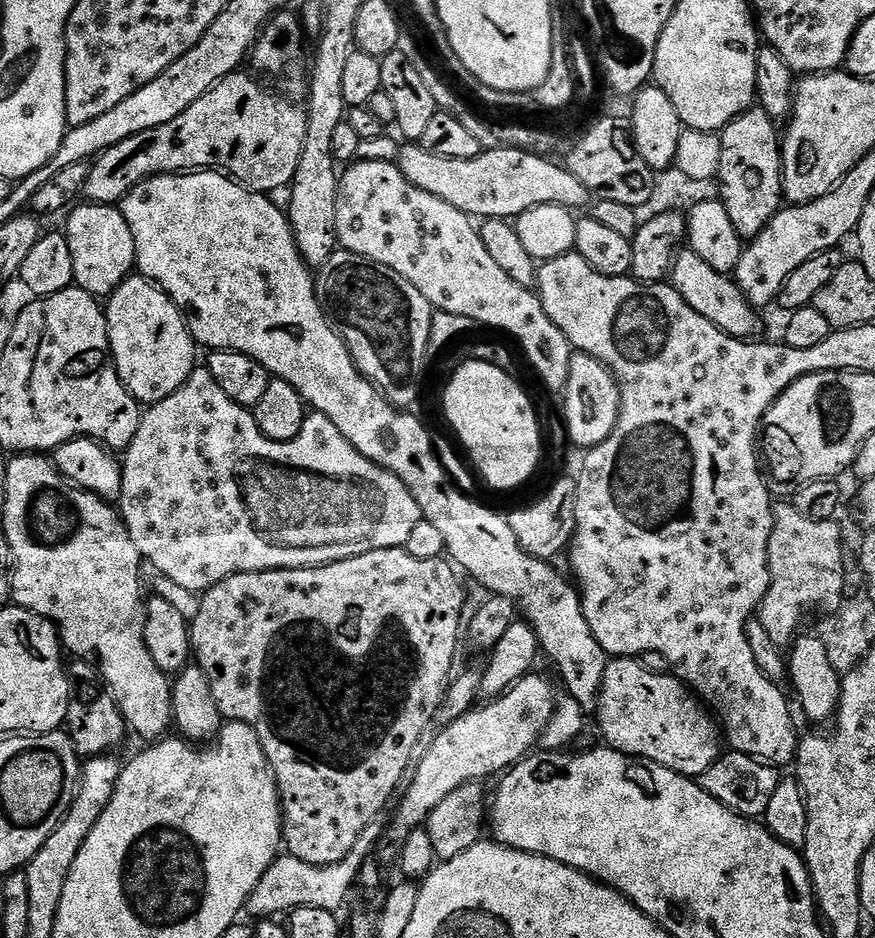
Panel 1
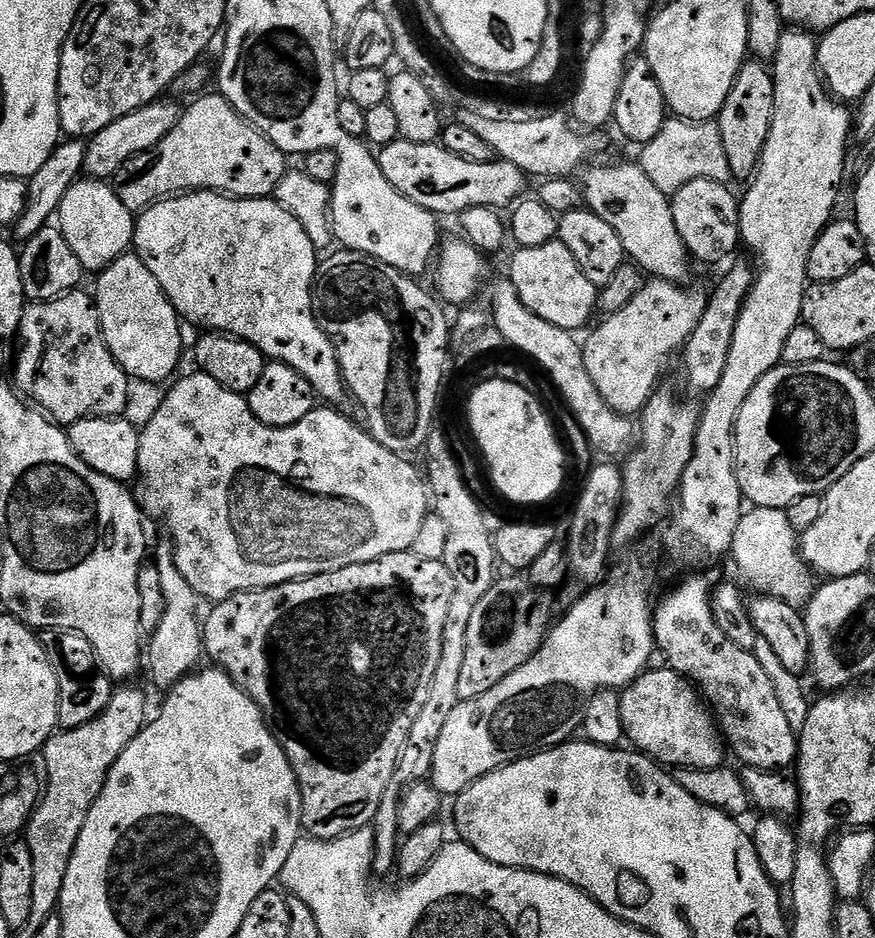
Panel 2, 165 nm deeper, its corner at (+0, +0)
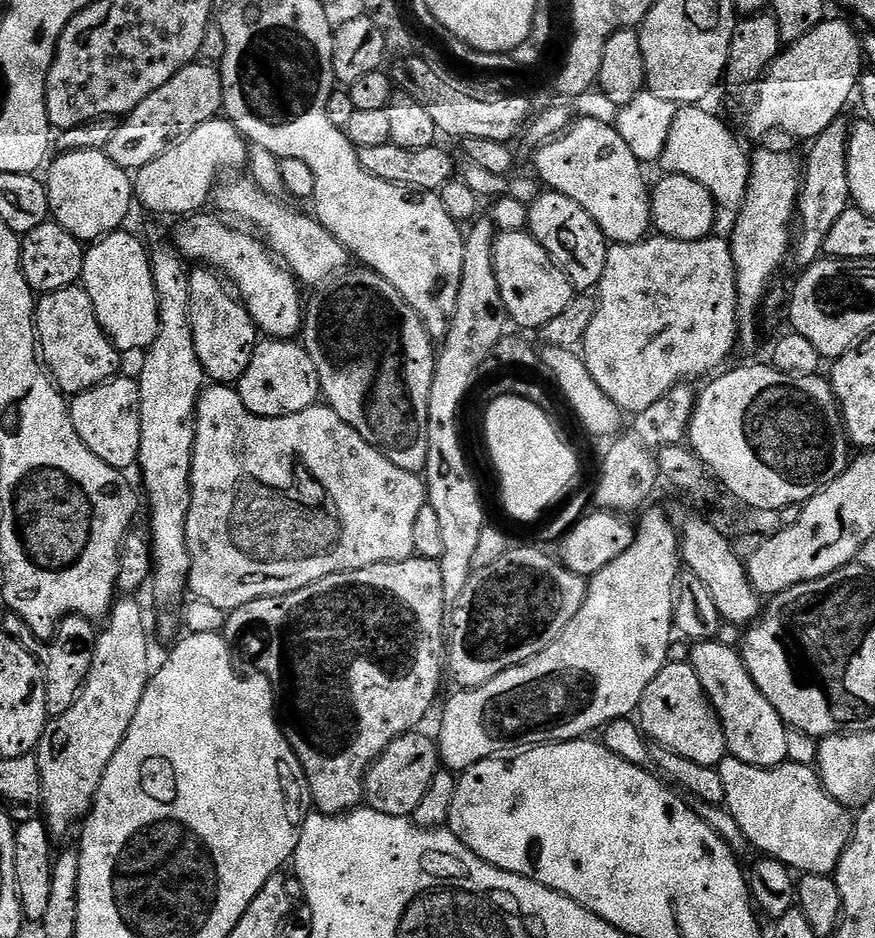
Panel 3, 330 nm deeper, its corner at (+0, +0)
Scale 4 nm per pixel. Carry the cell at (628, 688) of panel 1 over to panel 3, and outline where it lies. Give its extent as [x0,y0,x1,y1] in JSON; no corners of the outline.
[638,663,729,768]

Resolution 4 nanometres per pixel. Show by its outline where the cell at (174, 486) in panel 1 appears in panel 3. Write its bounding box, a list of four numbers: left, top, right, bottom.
[186,383,426,613]

